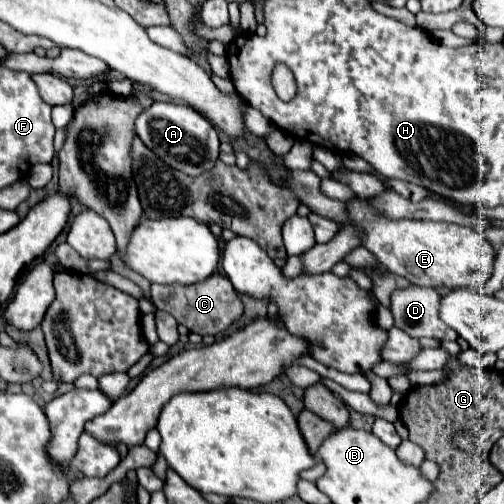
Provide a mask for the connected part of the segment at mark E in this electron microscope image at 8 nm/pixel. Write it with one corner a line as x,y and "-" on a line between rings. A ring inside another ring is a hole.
360,198
348,204
354,224
366,232
364,248
368,248
388,272
416,286
446,286
450,290
468,286
472,290
482,290
486,284
494,268
494,248
476,228
430,220
386,220

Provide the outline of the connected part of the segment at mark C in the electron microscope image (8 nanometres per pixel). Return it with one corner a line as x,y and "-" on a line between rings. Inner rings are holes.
214,274
204,282
190,284
190,286
164,286
164,284
152,284
152,302
158,310
166,310
176,318
178,324
184,324
190,332
196,332
200,336
206,334
220,334
226,332
236,320
240,320
244,312
244,304
230,284
228,278

